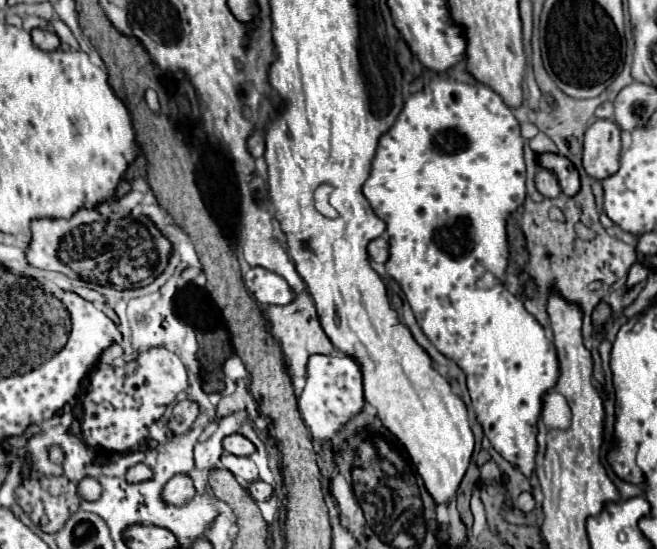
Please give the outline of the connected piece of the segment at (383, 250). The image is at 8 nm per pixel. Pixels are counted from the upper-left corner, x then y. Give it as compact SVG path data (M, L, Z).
M378 237L374 239L370 245L368 245L368 253L372 257L372 261L376 263L386 263L388 257L390 257L390 251L388 251L388 239L386 237Z

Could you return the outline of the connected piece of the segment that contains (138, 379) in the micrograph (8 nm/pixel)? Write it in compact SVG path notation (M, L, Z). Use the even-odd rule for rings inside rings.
M152 347L124 367L96 367L84 393L82 435L90 447L128 453L148 437L148 427L162 417L180 391L188 389L188 373L180 357L166 347Z

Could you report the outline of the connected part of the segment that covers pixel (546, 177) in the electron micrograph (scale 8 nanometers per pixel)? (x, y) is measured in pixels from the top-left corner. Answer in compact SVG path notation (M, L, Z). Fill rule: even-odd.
M538 167L536 171L536 189L544 195L544 197L558 197L560 195L560 185L554 177L552 171Z

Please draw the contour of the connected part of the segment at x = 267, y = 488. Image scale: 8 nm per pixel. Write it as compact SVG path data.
M264 481L252 483L252 487L250 487L248 491L250 491L250 495L252 495L254 501L270 501L272 495L274 495L272 485L268 485L268 483L264 483Z

